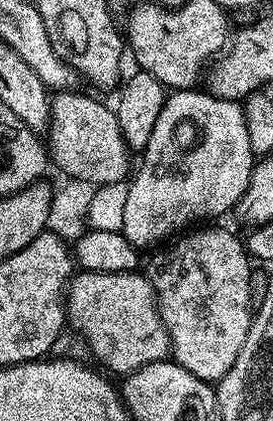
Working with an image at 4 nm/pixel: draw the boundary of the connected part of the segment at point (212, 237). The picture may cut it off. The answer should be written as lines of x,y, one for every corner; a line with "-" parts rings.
198,229
195,233
189,233
187,232
169,243
163,244
161,248
154,251
159,251
159,253
151,255
146,269
144,265
144,275
152,283
154,293
158,296
158,310
162,316
162,322
166,324
166,330
170,333
170,352
173,360
177,361
180,367
192,371
192,375
196,375
202,381
217,383
221,381
224,375
228,375
228,371
232,371
232,363
236,363
236,355
240,355
240,347
244,347
244,339
248,339
248,331
252,320
252,302
249,293
249,273
252,268
252,258
246,252
243,238
241,236
237,237
234,233
229,233
226,229

